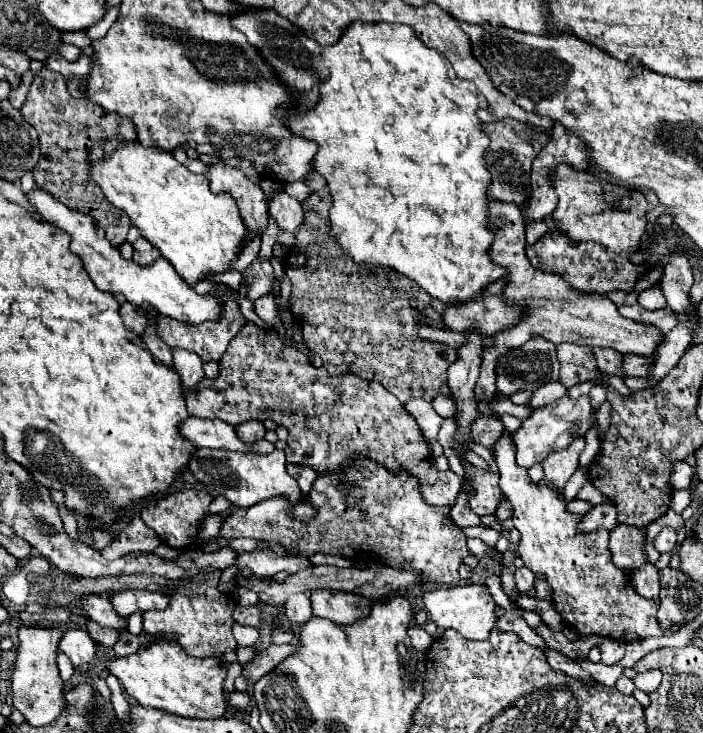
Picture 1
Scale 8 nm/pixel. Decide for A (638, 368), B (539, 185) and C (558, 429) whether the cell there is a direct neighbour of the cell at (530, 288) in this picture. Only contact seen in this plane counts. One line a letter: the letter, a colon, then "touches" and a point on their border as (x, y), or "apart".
A: touches (639, 355)
B: touches (523, 216)
C: apart

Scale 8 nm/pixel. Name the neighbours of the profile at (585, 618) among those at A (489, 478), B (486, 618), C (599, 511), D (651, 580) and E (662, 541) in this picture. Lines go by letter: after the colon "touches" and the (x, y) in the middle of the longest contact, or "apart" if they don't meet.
A: touches (498, 484)
B: apart
C: touches (589, 530)
D: touches (637, 592)
E: apart

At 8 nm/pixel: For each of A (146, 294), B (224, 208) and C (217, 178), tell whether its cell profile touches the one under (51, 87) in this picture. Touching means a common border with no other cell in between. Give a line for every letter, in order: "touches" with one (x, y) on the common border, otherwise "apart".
A: touches (79, 212)
B: touches (98, 185)
C: apart

